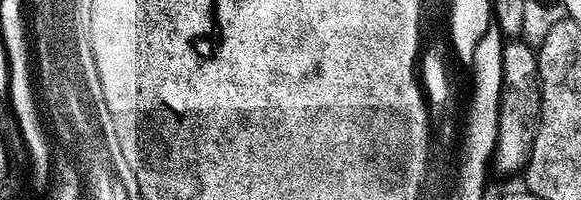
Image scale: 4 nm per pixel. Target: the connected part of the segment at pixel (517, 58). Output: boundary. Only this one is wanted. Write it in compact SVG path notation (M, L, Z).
M509 39L502 44L501 54L501 111L499 113L499 131L497 147L491 162L494 170L509 173L520 170L528 162L529 152L533 146L535 122L541 117L541 80L537 66L536 48L522 39Z

